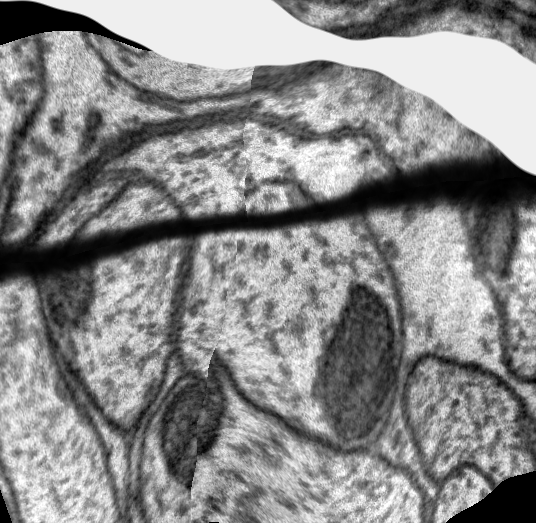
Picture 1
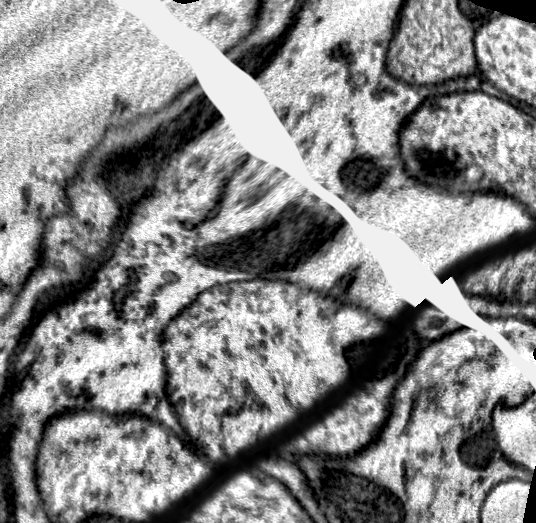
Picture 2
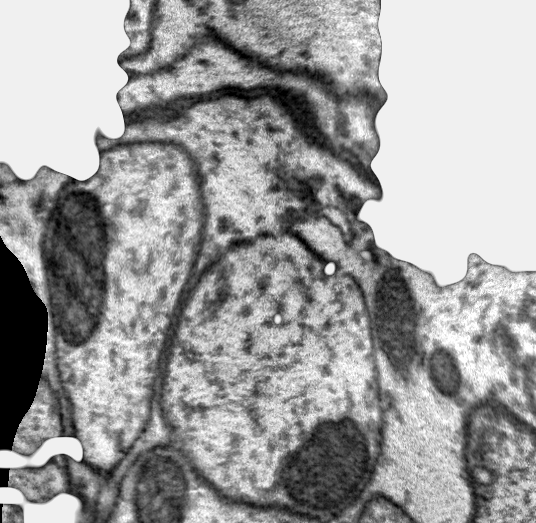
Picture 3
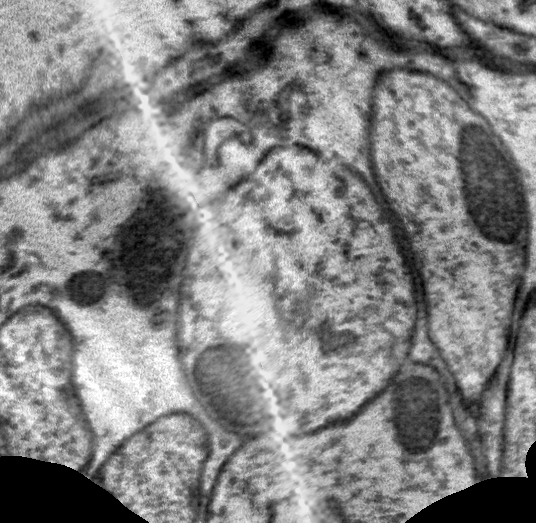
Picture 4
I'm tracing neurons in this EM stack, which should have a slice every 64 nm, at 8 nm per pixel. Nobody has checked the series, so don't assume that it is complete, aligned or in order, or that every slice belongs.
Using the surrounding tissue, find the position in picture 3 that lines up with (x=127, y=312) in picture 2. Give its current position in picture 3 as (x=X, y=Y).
(x=304, y=183)

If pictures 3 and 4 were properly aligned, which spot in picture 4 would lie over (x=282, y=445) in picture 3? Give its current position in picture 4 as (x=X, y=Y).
(x=292, y=367)

